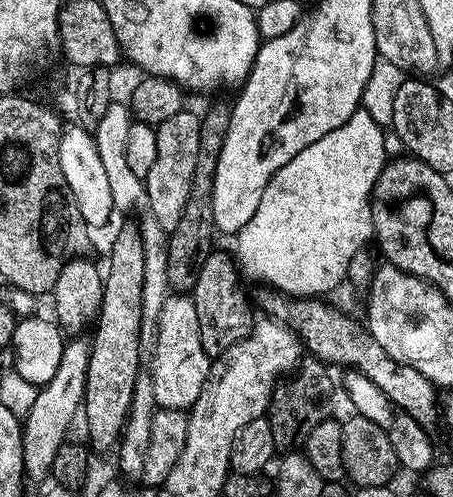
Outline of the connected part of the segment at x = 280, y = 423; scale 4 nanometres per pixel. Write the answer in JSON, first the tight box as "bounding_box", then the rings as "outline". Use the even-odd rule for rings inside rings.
{"bounding_box":[268,357,334,453],"outline":[[[306,357],[275,387],[270,398],[268,418],[272,425],[272,441],[279,452],[286,453],[305,444],[308,433],[328,418],[326,406],[334,395],[334,379],[330,371],[331,368],[321,359]]]}

